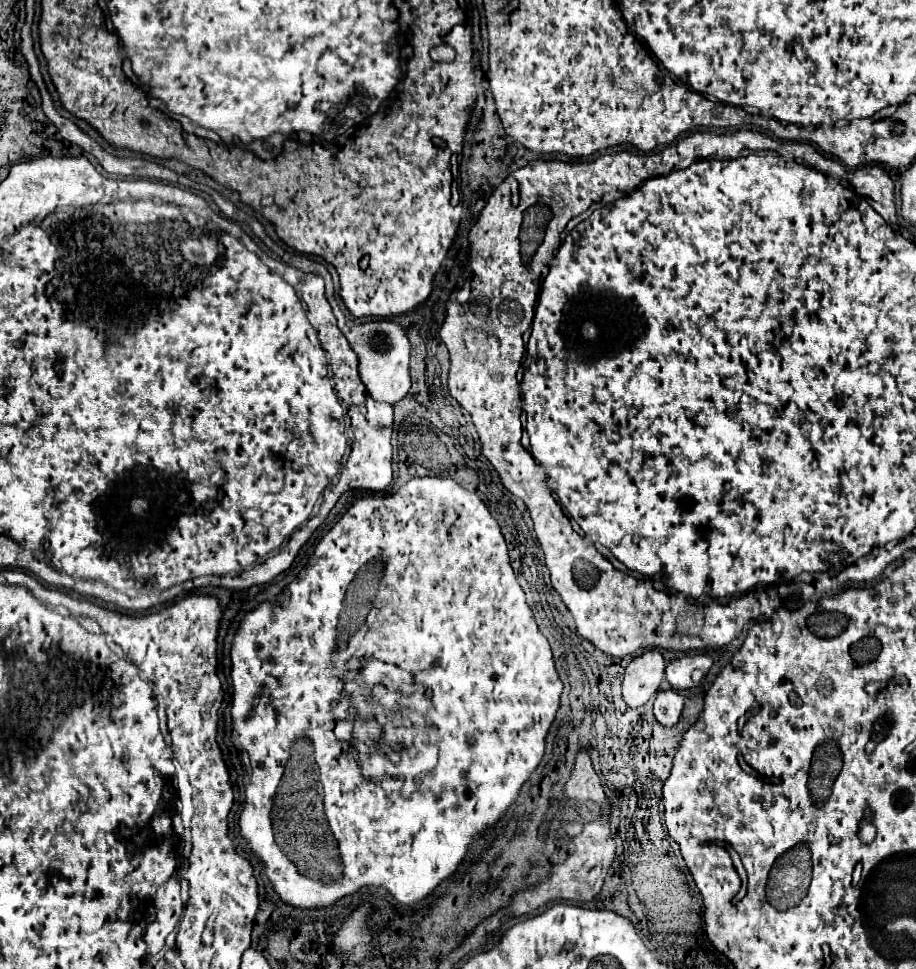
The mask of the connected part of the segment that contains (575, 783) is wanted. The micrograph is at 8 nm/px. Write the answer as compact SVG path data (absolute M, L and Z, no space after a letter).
M578 753L576 757L576 767L572 771L572 777L570 781L566 783L566 789L564 791L570 791L572 797L578 797L578 801L598 801L598 803L604 803L606 801L606 795L604 795L604 789L600 785L600 779L592 767L592 761L588 757L588 753Z

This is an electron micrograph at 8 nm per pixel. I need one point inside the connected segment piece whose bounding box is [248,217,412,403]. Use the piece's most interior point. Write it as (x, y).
(383, 348)

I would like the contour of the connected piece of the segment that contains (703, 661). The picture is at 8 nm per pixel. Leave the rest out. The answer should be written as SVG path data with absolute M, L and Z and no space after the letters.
M694 653L694 655L682 655L678 659L672 659L666 667L666 679L670 681L670 685L678 691L682 689L692 689L692 673L696 669L708 673L708 669L712 667L712 657L704 655L704 653Z

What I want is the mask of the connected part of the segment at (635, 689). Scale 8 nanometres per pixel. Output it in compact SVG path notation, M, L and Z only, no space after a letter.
M658 649L644 651L630 661L622 683L622 695L628 707L642 707L646 701L650 701L650 697L658 693L658 687L664 679L664 667L666 661Z

